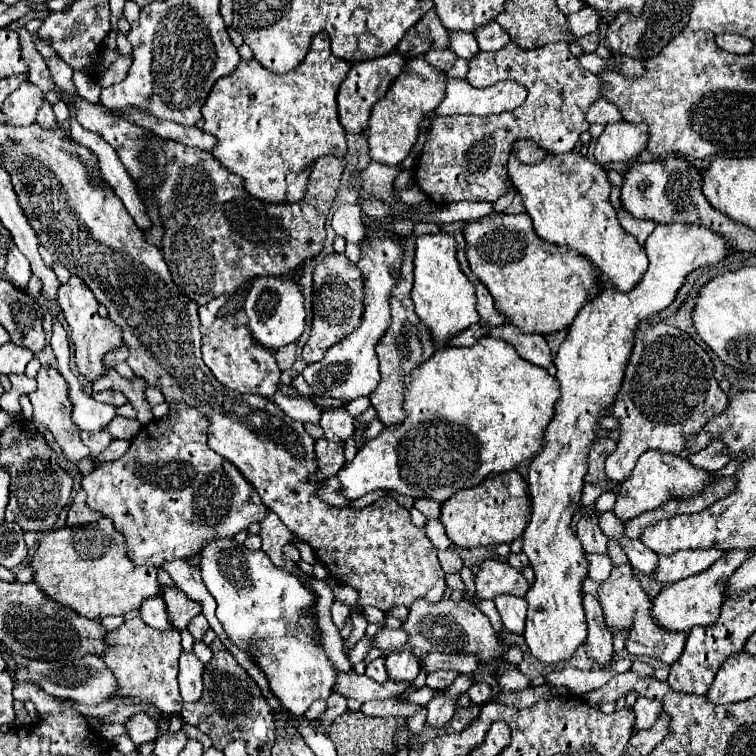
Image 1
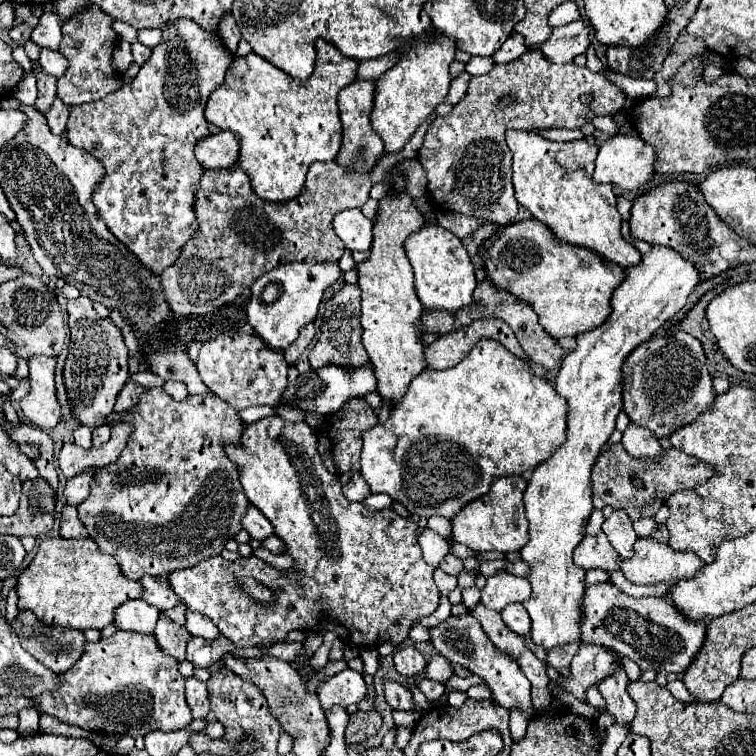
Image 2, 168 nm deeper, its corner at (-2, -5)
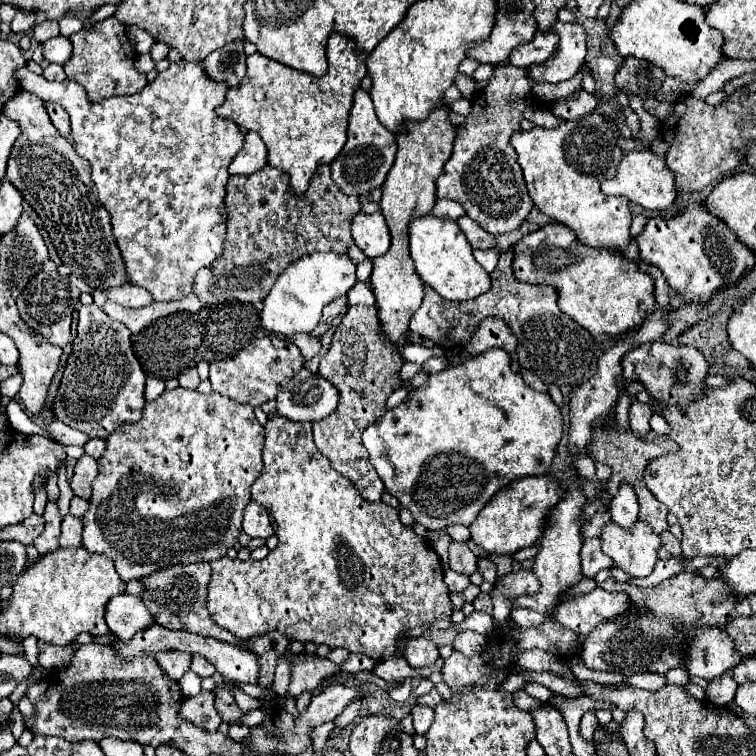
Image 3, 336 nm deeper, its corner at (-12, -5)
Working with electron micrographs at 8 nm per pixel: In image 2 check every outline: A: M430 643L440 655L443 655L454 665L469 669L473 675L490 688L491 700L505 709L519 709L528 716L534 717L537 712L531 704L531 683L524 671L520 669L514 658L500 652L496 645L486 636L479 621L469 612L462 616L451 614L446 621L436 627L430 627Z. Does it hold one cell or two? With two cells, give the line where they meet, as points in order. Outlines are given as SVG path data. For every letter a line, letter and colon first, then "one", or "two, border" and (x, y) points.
A: one

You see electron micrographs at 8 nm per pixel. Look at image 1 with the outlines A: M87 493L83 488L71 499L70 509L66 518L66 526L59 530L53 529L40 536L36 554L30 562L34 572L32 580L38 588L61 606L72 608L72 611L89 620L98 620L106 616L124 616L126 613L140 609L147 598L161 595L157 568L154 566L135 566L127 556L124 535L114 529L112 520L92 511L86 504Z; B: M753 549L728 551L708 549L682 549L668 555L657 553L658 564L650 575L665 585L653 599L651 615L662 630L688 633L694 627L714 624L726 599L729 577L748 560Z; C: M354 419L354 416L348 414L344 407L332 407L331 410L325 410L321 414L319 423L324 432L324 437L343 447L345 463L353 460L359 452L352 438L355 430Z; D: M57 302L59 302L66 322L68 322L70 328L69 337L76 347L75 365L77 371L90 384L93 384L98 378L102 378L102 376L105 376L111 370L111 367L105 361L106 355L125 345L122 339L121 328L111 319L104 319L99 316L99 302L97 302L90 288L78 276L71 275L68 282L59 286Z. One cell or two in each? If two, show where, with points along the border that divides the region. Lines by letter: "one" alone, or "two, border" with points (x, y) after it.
A: two, border (103, 517), (91, 523), (66, 525)
B: two, border (725, 551), (721, 558), (718, 558), (706, 569), (665, 585)
C: one
D: one

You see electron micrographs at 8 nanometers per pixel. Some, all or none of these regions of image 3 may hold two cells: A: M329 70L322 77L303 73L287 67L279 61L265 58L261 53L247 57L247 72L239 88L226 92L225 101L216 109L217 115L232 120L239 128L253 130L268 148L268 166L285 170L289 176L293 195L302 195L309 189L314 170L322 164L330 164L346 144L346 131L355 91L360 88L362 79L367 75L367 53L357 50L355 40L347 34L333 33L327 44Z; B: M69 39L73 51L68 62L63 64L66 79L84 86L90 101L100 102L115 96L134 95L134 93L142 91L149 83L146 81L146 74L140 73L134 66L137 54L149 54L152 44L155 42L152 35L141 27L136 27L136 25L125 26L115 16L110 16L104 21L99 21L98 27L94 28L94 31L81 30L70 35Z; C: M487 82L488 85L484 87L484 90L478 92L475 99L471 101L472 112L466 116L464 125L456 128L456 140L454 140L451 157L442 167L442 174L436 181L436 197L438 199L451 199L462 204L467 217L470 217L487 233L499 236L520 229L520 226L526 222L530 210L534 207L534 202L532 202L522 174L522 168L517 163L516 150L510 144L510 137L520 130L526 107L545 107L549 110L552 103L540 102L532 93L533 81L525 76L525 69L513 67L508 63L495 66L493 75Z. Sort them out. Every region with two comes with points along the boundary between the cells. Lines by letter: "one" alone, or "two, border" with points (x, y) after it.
A: one
B: two, border (127, 26), (126, 35), (129, 44), (136, 54)
C: one

